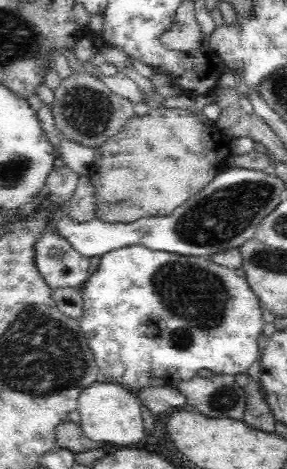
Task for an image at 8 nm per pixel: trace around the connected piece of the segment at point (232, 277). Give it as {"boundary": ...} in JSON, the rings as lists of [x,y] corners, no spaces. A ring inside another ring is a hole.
{"boundary":[[[143,246],[119,248],[112,252],[107,252],[101,256],[101,262],[97,270],[89,275],[89,279],[80,288],[83,296],[83,314],[77,318],[89,347],[94,350],[95,361],[100,366],[101,381],[121,384],[129,390],[139,387],[169,387],[174,388],[175,383],[180,380],[187,380],[189,377],[197,375],[201,369],[211,370],[213,374],[226,374],[238,377],[246,374],[249,367],[258,360],[259,347],[257,345],[259,336],[263,332],[263,317],[259,306],[261,302],[251,291],[247,280],[235,274],[233,269],[224,268],[214,263],[210,258],[205,257],[183,257],[170,254],[169,252],[151,251]]]}

